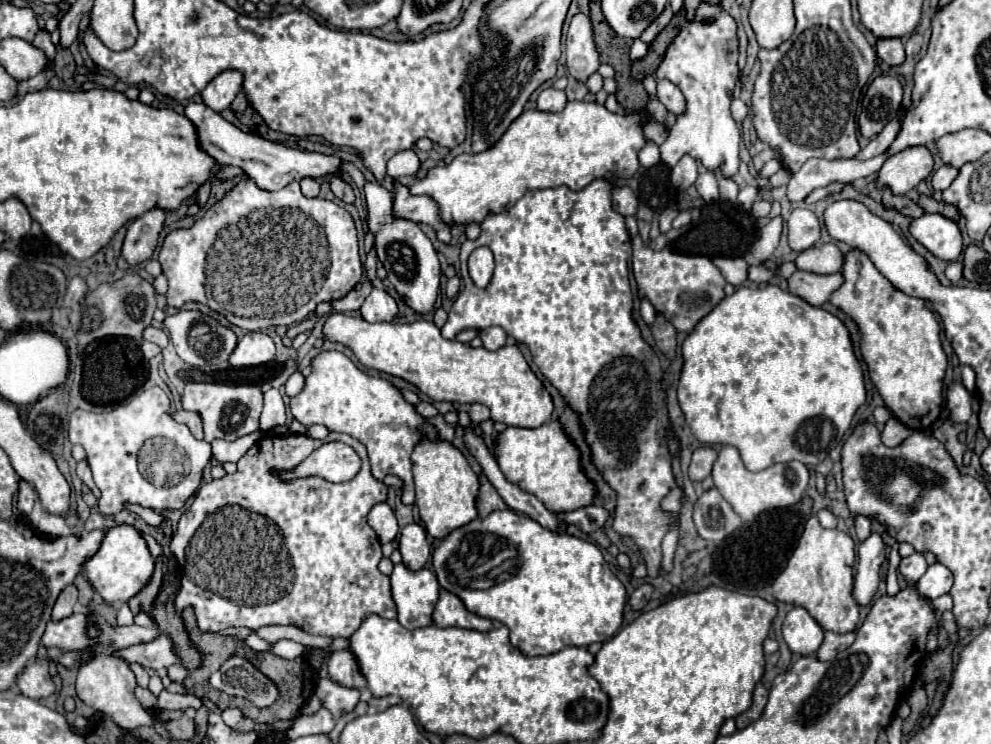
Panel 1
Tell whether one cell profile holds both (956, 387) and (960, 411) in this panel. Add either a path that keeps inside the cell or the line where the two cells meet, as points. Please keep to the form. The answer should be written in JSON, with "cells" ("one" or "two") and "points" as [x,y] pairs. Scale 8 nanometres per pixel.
{"cells":"one","points":[[963,408]]}

